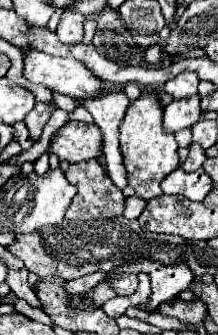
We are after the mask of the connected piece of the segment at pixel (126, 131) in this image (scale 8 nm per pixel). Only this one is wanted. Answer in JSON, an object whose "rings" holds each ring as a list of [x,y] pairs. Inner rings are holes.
{"rings":[[[146,92],[128,106],[126,116],[120,124],[120,150],[124,166],[128,170],[128,186],[136,190],[136,196],[146,202],[162,196],[160,182],[180,166],[180,158],[174,136],[162,132],[162,106],[158,104],[156,94]]]}

